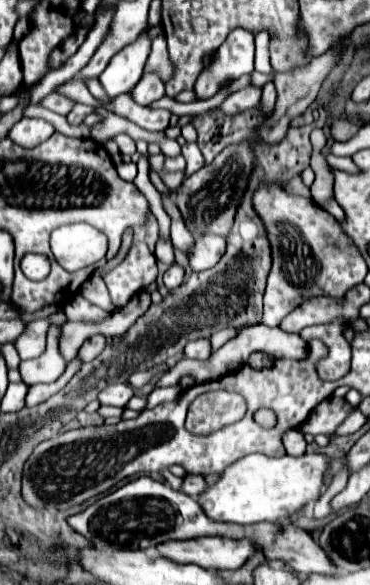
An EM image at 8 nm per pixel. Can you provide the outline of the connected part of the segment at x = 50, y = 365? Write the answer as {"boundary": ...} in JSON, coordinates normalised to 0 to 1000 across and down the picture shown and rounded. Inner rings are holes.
{"boundary":[[[143,556],[127,566],[127,593],[111,607],[111,638],[68,638],[68,655],[95,658],[95,655],[138,655],[154,644],[170,641],[181,617],[159,603],[159,579],[165,579],[165,556]]]}

